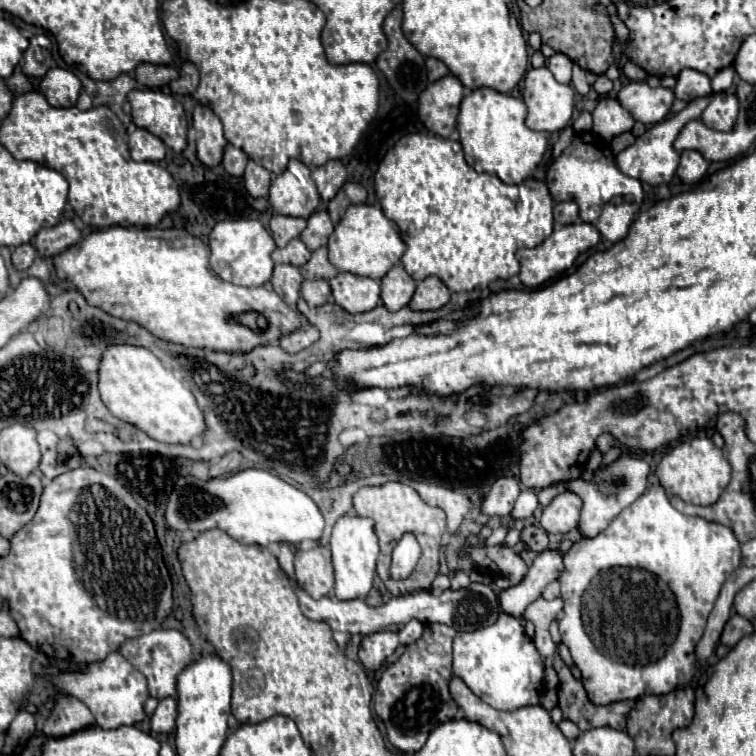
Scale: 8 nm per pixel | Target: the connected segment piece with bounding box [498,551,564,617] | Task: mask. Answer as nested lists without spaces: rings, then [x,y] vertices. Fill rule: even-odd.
[[[560,551],[540,553],[530,565],[526,577],[518,585],[512,585],[498,593],[502,611],[514,617],[522,617],[526,607],[542,597],[544,587],[560,577],[562,569],[564,569],[564,557]]]

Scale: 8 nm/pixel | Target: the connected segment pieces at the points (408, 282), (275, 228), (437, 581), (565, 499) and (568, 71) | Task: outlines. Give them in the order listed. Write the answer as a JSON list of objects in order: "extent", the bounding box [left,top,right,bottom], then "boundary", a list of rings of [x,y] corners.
[{"extent":[382,265,416,311],"boundary":[[[396,265],[382,279],[382,301],[388,311],[398,311],[412,299],[416,289],[414,279],[404,271],[402,265]]]},{"extent":[270,215,306,247],"boundary":[[[274,215],[270,219],[270,229],[272,229],[272,235],[274,235],[278,247],[284,247],[290,239],[300,237],[304,227],[306,227],[306,219],[302,219],[302,217]]]},{"extent":[430,574,451,595],"boundary":[[[438,574],[437,577],[434,579],[430,592],[434,595],[440,595],[442,591],[450,588],[451,580],[448,575]]]},{"extent":[542,491,580,533],"boundary":[[[570,491],[558,495],[556,499],[552,499],[552,503],[543,509],[542,527],[548,533],[568,533],[572,529],[576,529],[578,525],[578,517],[580,517],[580,497],[572,495]]]},{"extent":[546,53,572,83],"boundary":[[[554,53],[550,59],[546,59],[546,67],[552,71],[552,75],[560,83],[570,83],[570,79],[572,79],[572,61],[566,55]]]}]

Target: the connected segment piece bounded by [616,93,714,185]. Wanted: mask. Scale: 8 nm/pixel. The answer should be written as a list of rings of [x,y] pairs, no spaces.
[[[710,93],[710,95],[706,95],[706,97],[698,97],[698,99],[690,101],[686,109],[682,109],[682,111],[676,113],[674,117],[670,117],[670,119],[666,119],[666,121],[654,125],[654,127],[648,129],[642,137],[638,137],[638,139],[634,141],[634,145],[630,145],[630,147],[624,149],[622,153],[618,153],[618,155],[616,155],[616,163],[618,163],[620,171],[624,171],[626,175],[632,175],[632,177],[636,177],[636,179],[640,179],[640,181],[644,181],[644,183],[650,183],[650,185],[670,183],[672,177],[674,177],[674,173],[676,173],[678,159],[680,159],[680,155],[674,151],[672,143],[674,143],[676,135],[680,133],[680,129],[682,129],[688,121],[698,119],[698,117],[702,115],[704,107],[712,101],[712,97],[714,97],[714,95]]]

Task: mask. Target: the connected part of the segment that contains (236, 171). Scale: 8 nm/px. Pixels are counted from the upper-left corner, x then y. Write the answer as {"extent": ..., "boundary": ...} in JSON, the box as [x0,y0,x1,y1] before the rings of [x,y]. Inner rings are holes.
{"extent":[222,143,248,177],"boundary":[[[230,143],[224,147],[222,165],[224,165],[226,173],[230,173],[232,177],[242,177],[246,163],[248,163],[248,157],[246,157],[246,153],[242,149],[236,149]]]}

